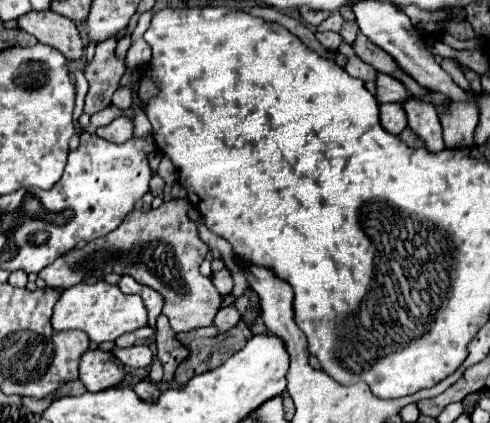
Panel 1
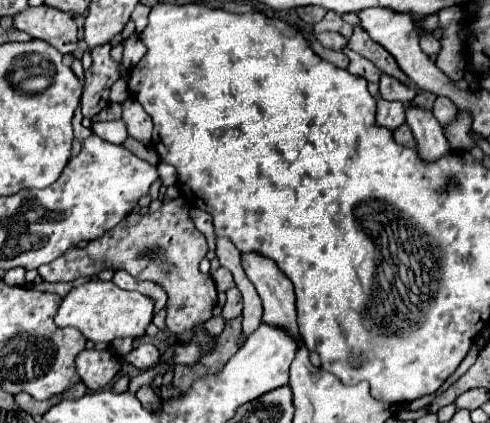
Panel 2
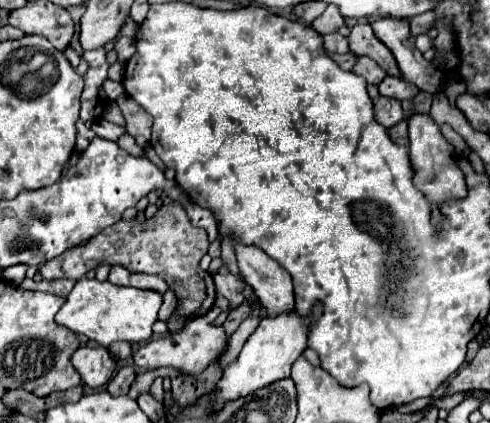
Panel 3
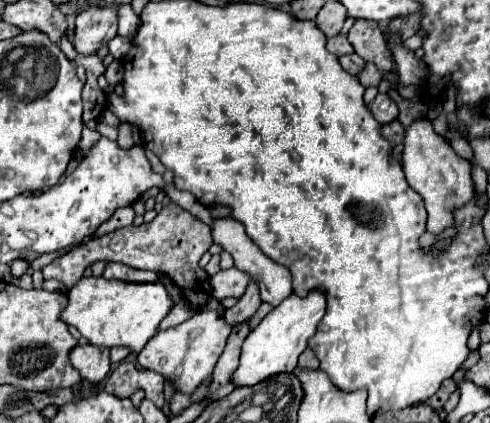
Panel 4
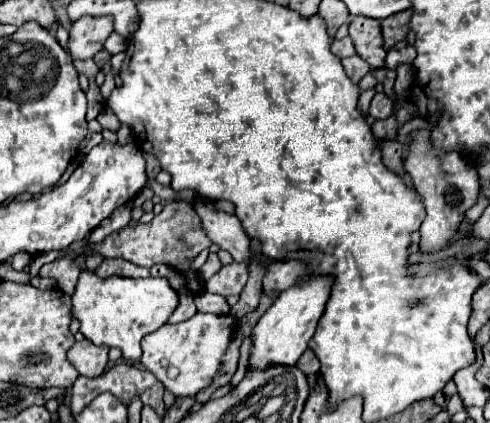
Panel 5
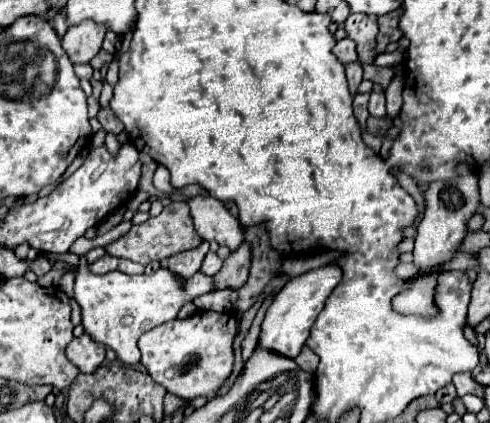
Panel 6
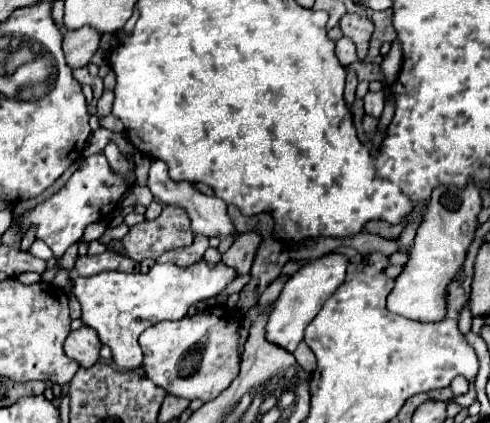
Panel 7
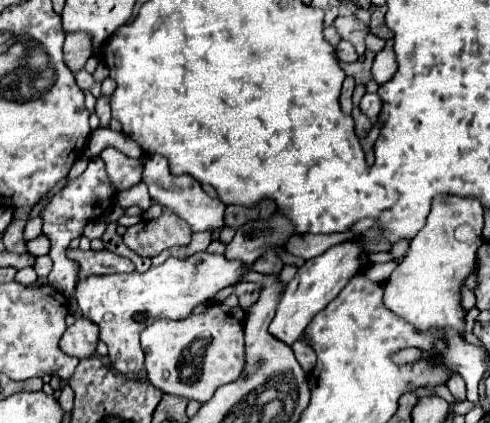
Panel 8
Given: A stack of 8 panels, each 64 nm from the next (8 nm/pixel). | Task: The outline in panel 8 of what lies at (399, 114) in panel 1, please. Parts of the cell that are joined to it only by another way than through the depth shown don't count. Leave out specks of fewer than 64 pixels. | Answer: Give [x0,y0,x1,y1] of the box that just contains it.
[360,94,382,120]

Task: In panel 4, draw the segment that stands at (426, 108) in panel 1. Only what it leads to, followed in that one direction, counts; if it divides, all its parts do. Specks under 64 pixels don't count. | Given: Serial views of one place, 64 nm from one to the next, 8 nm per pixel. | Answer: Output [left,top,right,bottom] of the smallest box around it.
[402,118,474,234]

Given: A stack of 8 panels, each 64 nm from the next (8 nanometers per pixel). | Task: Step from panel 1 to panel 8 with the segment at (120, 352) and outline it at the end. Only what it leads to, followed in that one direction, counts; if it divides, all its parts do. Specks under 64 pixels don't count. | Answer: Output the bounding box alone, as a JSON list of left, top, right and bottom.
[140,306,244,402]

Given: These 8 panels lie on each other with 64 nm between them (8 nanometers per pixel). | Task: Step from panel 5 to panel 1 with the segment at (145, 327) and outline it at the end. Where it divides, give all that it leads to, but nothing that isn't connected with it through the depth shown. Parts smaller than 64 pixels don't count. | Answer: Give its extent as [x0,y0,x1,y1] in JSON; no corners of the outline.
[52,280,146,344]

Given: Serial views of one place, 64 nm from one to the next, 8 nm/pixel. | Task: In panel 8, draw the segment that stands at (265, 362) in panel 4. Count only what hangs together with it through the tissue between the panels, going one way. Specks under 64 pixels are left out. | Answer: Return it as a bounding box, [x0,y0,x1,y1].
[268,242,362,346]

